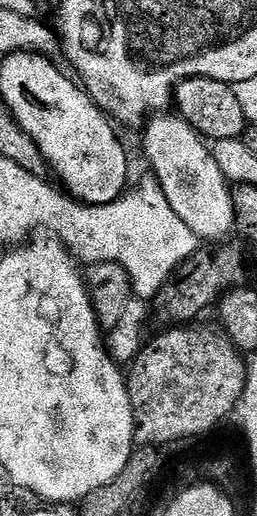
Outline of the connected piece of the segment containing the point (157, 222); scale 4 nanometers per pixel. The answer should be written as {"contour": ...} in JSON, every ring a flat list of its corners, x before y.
{"contour":[[147,178,137,187,129,186,112,203,85,205,80,210,80,235,76,235,76,219,72,219,72,244,68,250,84,265,117,263,128,274,135,298,152,301,180,265,195,254,198,240,170,209,155,178]]}

